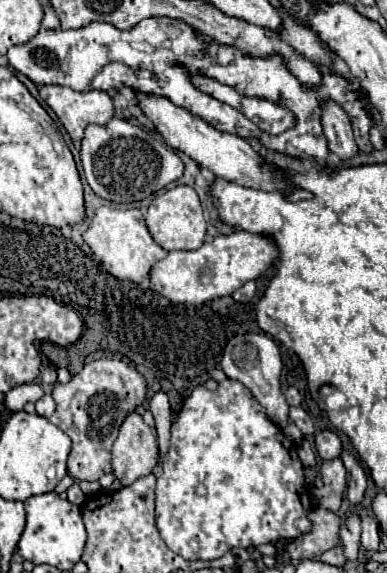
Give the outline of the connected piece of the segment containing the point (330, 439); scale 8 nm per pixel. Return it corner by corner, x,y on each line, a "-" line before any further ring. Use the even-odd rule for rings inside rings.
321,431
315,435
315,449
321,459
335,459
341,455
341,439
335,431

